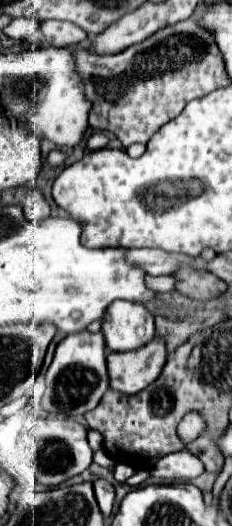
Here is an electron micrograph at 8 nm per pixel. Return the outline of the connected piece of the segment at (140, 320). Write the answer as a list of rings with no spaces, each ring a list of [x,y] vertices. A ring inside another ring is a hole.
[[[113,301],[101,323],[101,331],[111,351],[133,351],[155,337],[153,315],[139,303]]]

